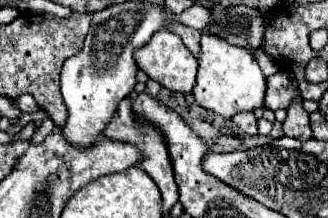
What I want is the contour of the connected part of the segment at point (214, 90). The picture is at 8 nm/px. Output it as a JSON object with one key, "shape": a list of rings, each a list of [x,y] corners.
{"shape":[[[208,33],[202,35],[200,45],[202,51],[198,59],[198,79],[192,89],[192,95],[196,97],[200,107],[210,109],[222,117],[232,117],[240,111],[254,111],[264,105],[266,77],[248,49],[234,47],[228,41],[222,41]]]}

